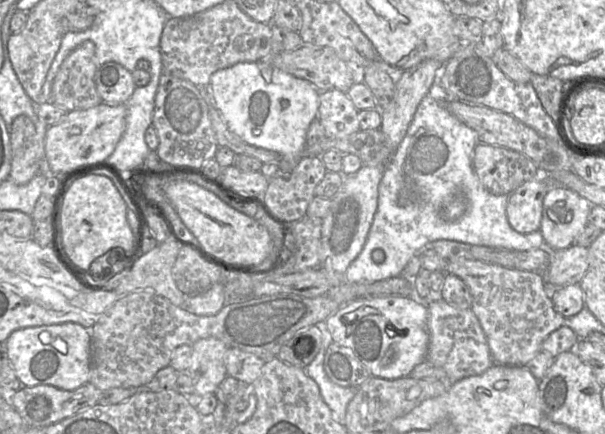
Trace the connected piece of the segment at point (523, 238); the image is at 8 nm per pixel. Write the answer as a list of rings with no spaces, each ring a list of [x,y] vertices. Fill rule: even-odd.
[[[435,84],[421,100],[406,135],[385,166],[378,187],[378,207],[363,249],[346,270],[347,282],[373,283],[399,277],[408,262],[436,240],[515,251],[544,246],[540,230],[521,234],[511,227],[507,219],[509,195],[492,194],[481,184],[472,165],[478,135],[446,109],[446,100]],[[405,186],[412,186],[416,201],[401,207],[398,196]],[[457,190],[465,193],[468,207],[459,220],[449,222],[442,218],[441,212],[448,197]],[[377,249],[385,253],[382,264],[372,260],[372,252]]]

